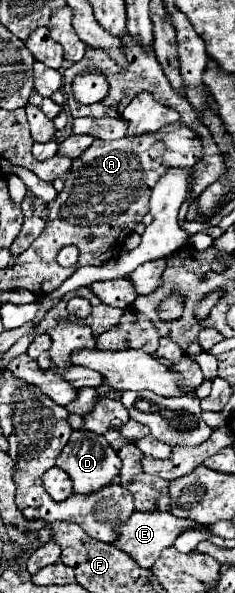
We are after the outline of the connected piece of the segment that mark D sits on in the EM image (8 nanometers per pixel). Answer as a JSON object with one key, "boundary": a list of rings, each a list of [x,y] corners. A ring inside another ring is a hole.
{"boundary":[[[74,430],[68,444],[64,446],[64,450],[60,452],[56,466],[62,468],[74,482],[74,492],[78,494],[92,494],[108,484],[114,484],[116,476],[120,474],[122,462],[116,456],[116,452],[112,450],[112,446],[108,444],[108,440],[100,434],[94,434],[90,430]]]}

